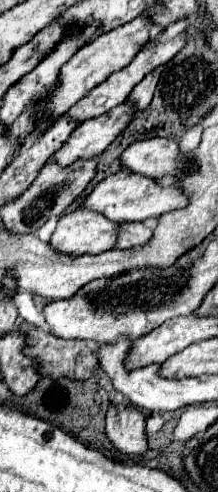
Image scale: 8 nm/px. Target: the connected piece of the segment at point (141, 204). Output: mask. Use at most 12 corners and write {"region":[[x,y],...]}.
{"region":[[130,171],[102,179],[82,207],[144,221],[184,207],[186,195]]}

